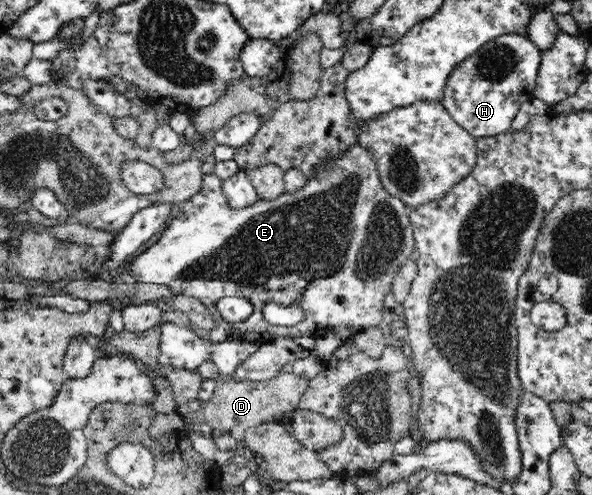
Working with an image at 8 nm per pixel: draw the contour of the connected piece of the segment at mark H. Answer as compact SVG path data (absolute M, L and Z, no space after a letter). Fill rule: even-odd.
M513 33L496 37L453 66L440 102L452 119L473 138L511 131L510 125L520 105L534 98L541 59L542 51L527 36Z

